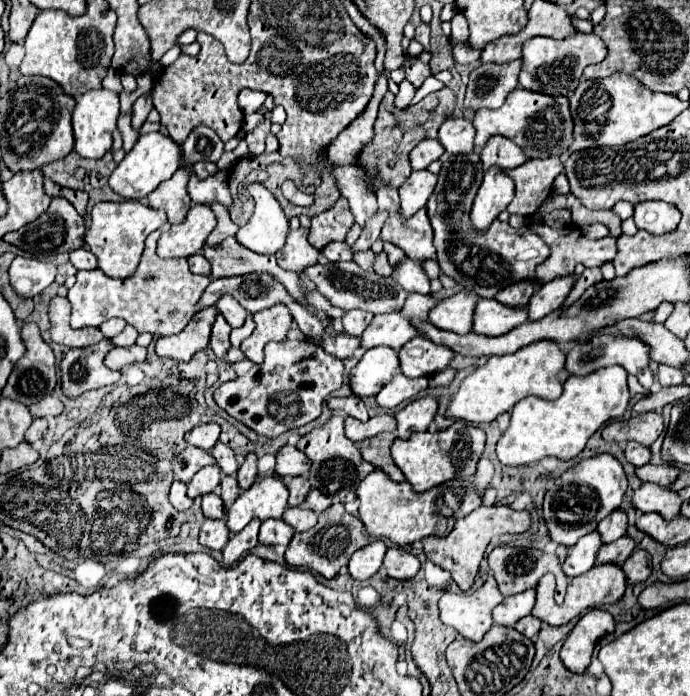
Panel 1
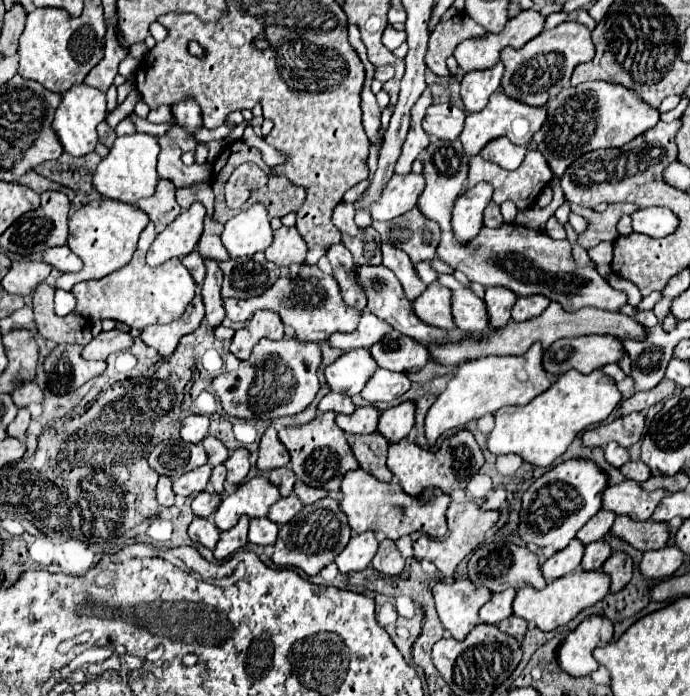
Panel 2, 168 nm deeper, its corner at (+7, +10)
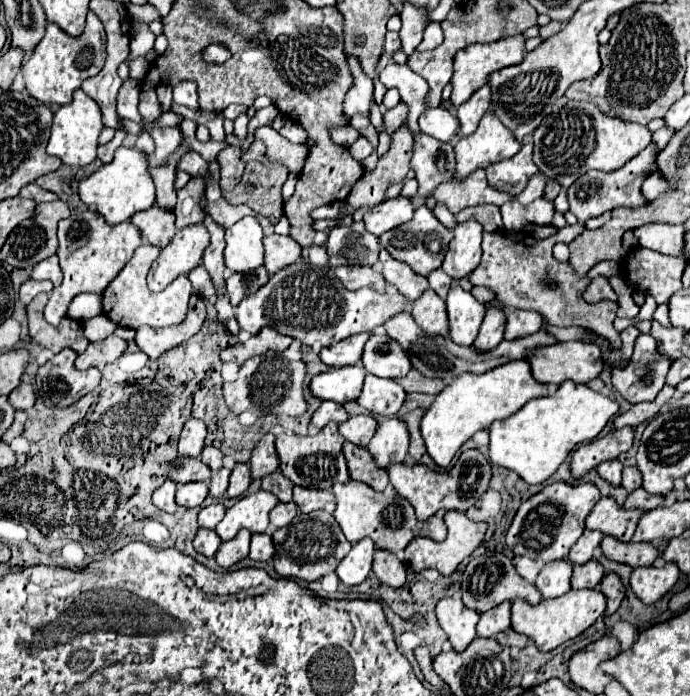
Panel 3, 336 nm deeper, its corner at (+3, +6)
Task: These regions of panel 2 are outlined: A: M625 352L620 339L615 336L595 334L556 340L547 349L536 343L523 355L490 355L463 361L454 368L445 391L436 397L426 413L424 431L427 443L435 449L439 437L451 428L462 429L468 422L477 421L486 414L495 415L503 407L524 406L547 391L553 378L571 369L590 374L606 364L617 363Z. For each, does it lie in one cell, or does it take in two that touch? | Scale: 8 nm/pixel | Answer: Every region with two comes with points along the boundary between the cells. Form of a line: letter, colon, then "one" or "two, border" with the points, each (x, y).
A: two, border (544, 349), (541, 356), (541, 365), (552, 378)

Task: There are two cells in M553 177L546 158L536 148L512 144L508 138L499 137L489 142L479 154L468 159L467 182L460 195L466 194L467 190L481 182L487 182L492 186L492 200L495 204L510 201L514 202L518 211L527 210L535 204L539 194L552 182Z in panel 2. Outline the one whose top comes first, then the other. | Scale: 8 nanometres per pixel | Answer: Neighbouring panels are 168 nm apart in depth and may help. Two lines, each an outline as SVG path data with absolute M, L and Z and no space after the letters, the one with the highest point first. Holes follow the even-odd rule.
M499 137L495 138L495 141L489 142L479 154L488 162L499 165L502 170L513 171L521 166L530 149L531 146L512 144L508 138Z
M533 147L526 154L521 166L513 171L502 170L499 165L488 162L480 154L477 154L468 159L467 182L465 182L460 195L466 194L467 190L478 186L481 182L487 182L488 185L492 186L492 200L495 204L501 205L503 202L510 201L514 202L518 211L527 210L535 204L539 194L552 182L553 177L554 175L549 165L547 165L546 158Z

